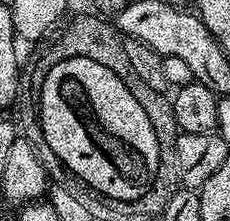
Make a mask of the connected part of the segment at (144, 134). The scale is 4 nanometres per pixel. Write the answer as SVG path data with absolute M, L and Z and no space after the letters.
M70 58L50 69L38 96L39 135L69 171L108 199L129 201L146 194L158 170L158 139L146 111L122 78L101 63Z

